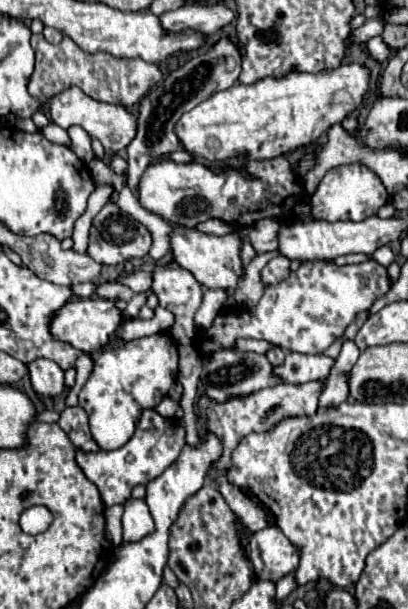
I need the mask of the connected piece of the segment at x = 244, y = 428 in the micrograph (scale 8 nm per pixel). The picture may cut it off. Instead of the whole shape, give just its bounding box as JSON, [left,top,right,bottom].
[196,382,322,472]

